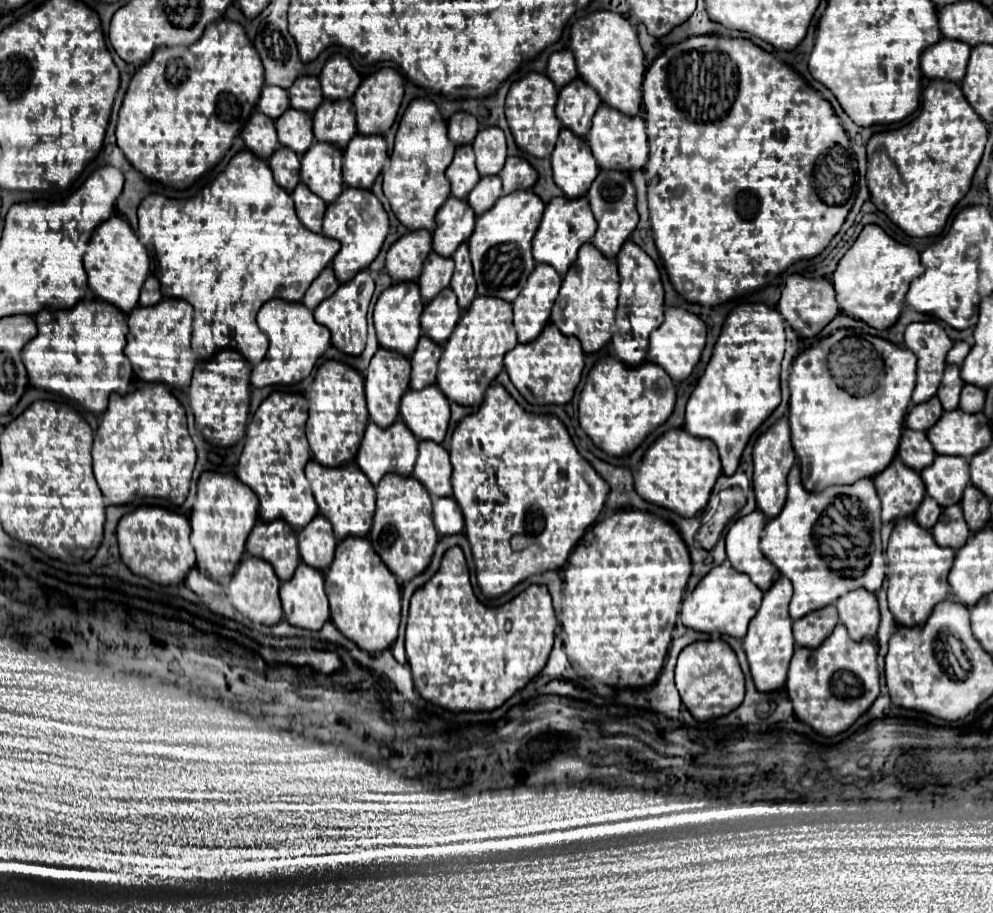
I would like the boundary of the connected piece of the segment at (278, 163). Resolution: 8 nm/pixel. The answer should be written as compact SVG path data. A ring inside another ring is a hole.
M279 147L273 157L269 159L269 167L273 171L273 177L279 187L283 187L287 193L293 193L293 189L299 183L299 157L291 149Z

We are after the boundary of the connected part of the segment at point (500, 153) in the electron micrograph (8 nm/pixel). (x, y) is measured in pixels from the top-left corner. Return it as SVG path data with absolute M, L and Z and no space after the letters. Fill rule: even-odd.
M487 127L481 129L473 141L475 157L477 157L477 171L481 177L485 175L497 175L507 157L507 145L505 145L505 133L499 127Z

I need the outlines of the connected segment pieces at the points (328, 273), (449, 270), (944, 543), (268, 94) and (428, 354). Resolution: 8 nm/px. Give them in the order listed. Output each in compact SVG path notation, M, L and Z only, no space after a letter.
M325 267L321 271L321 275L311 283L311 287L307 289L305 297L303 297L303 303L309 307L309 309L315 309L321 301L325 301L327 297L331 297L339 287L339 281L335 279L333 275L333 269L331 267Z
M429 253L423 265L423 273L419 277L419 289L423 301L431 301L437 293L441 293L441 289L449 287L451 275L453 275L453 259Z
M951 505L945 507L941 513L941 521L931 529L937 545L941 547L951 547L951 549L961 549L965 541L969 539L969 527L965 525L961 505Z
M263 87L257 109L261 113L265 113L271 119L281 117L281 113L285 113L285 109L289 109L289 93L281 87Z
M421 337L419 345L411 357L411 389L425 389L435 383L437 363L441 359L441 345L431 341L429 337Z

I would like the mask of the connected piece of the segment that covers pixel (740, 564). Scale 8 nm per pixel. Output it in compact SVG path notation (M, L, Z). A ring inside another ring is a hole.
M757 509L737 519L725 535L727 559L731 561L733 569L749 575L761 591L767 591L773 585L773 579L779 575L777 567L769 559L765 559L759 549L759 539L765 523L765 515Z

